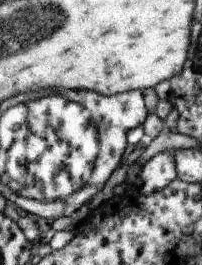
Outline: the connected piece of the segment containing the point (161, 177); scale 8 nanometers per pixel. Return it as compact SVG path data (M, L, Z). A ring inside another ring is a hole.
M165 151L151 158L138 173L138 187L143 195L155 193L177 179L172 151Z

